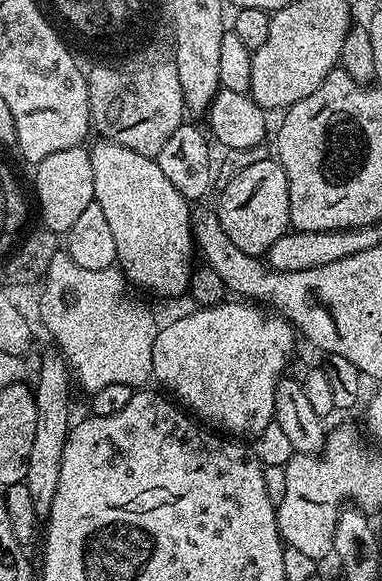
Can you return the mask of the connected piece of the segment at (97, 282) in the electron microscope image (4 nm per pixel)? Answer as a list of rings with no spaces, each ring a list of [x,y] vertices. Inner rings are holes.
[[[58,252],[52,257],[51,266],[41,281],[40,325],[53,339],[59,340],[58,349],[63,356],[71,358],[76,381],[81,381],[82,388],[90,395],[99,392],[99,388],[107,388],[107,384],[141,388],[153,378],[151,348],[155,348],[159,322],[147,307],[128,302],[121,295],[125,286],[127,282],[120,269],[79,268],[67,252]]]

